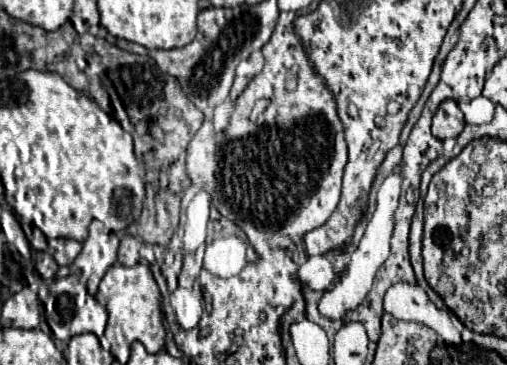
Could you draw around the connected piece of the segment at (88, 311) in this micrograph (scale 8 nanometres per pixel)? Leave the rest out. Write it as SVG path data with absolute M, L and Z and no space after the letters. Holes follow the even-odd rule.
M77 277L55 279L49 285L49 295L53 301L53 309L47 309L47 322L55 338L68 342L72 335L82 333L95 333L97 337L103 335L107 325L107 309L101 303L97 303L93 295L87 293L87 287L81 285ZM55 317L59 317L59 321L55 320Z

